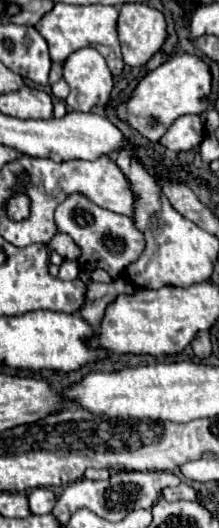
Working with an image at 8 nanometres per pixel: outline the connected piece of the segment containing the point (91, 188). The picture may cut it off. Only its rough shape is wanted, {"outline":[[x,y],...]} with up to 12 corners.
{"outline":[[108,155],[54,167],[50,197],[82,193],[96,205],[132,215],[134,193]]}

